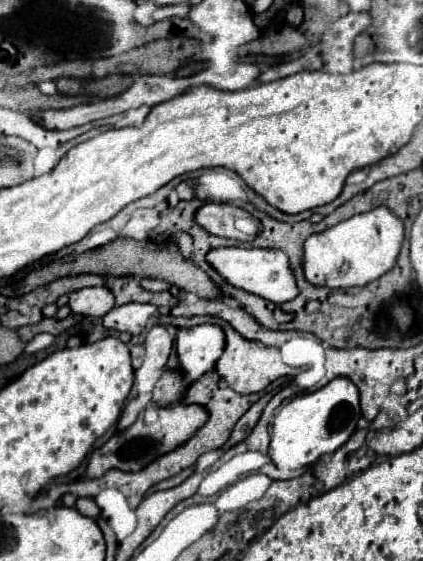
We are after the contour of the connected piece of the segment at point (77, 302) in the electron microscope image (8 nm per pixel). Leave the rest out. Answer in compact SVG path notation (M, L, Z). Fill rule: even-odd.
M84 287L70 293L70 309L80 315L104 317L114 307L114 295L108 287Z

